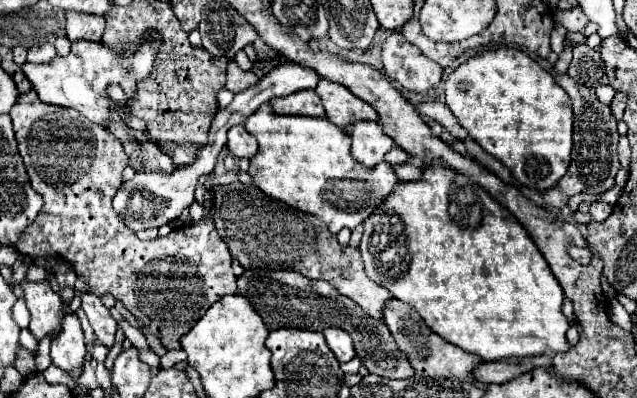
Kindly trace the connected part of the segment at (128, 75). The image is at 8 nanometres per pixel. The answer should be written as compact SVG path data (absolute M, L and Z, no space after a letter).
M150 28L142 34L140 44L136 44L136 50L132 54L126 52L116 52L108 48L104 42L86 42L86 40L76 40L72 42L72 50L68 56L56 56L48 64L22 64L22 72L26 78L32 82L32 88L38 92L38 98L44 104L56 104L64 108L72 108L92 120L94 124L106 128L110 118L116 114L122 120L130 118L130 98L126 100L124 108L118 106L110 96L108 96L108 86L118 84L126 96L136 94L136 84L150 76L152 66L160 54L162 48L162 38L160 34Z

